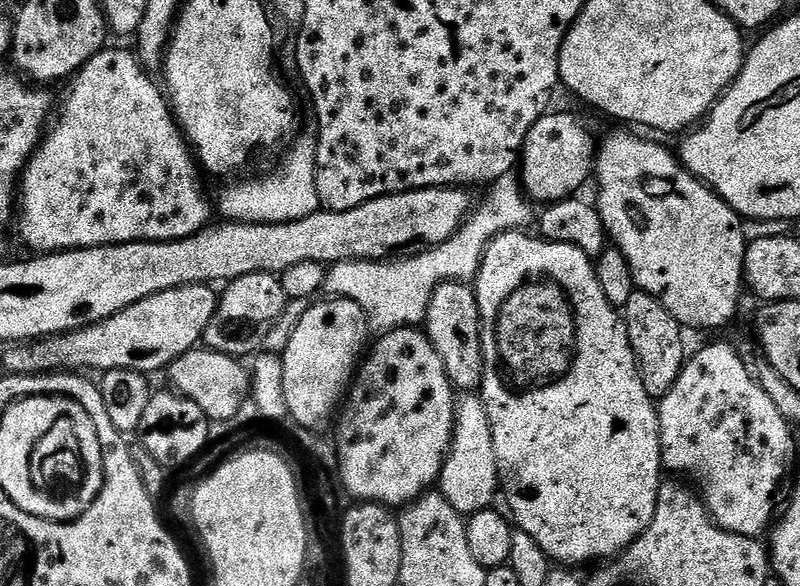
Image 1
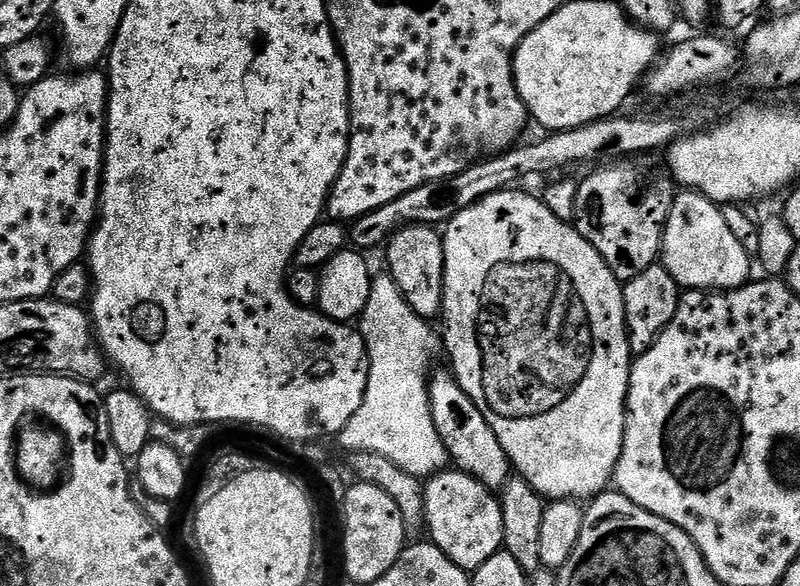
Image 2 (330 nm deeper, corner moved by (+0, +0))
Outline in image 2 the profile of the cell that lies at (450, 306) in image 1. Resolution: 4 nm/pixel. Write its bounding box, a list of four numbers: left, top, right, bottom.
[387,224,444,318]

